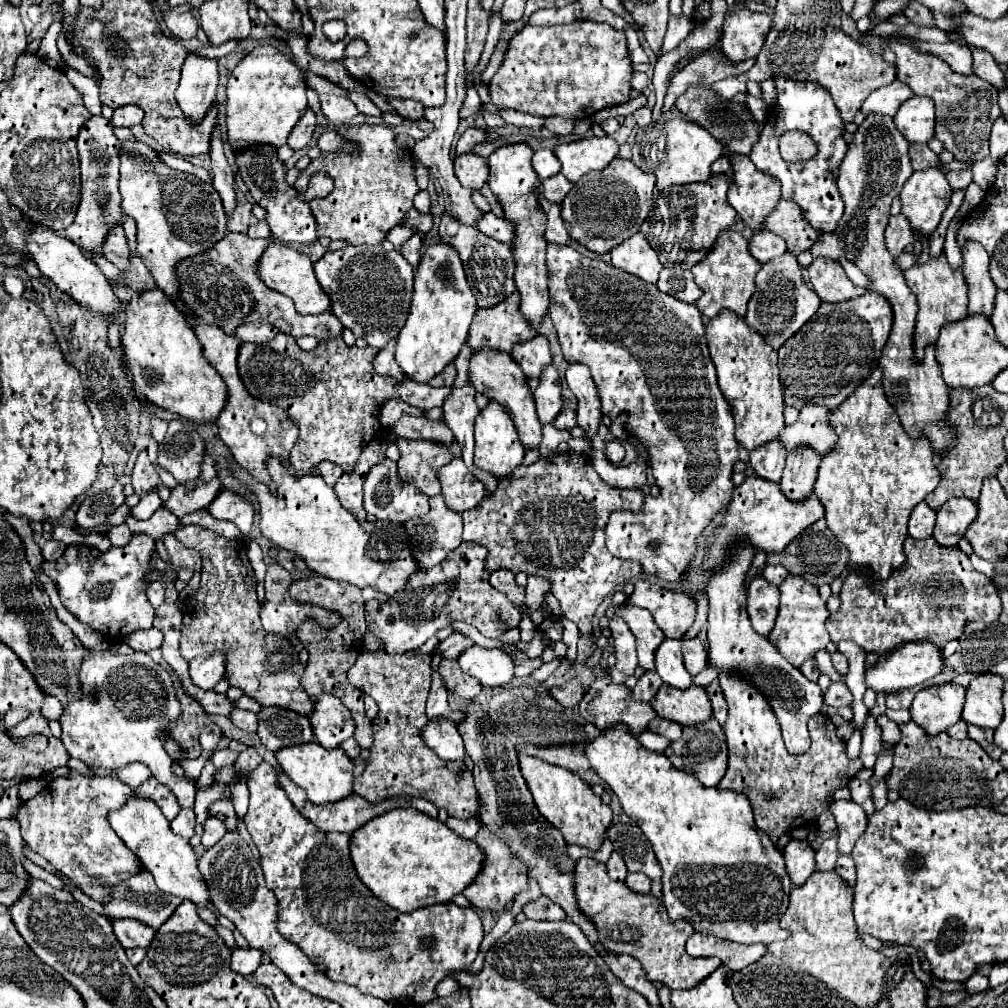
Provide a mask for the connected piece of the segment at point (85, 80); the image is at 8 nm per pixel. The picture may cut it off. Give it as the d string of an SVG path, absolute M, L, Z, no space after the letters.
M66 67L66 77L72 81L72 85L84 93L84 105L92 115L101 114L102 102L99 98L99 88L94 79L78 73L72 67Z

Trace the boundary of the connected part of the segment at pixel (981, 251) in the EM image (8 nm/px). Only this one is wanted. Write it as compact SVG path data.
M966 243L964 245L964 279L968 283L968 315L984 315L986 319L992 317L996 287L988 275L990 257L980 243Z

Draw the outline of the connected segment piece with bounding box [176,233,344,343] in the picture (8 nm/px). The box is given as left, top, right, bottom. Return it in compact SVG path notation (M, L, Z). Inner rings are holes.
M228 233L220 243L216 243L210 251L204 251L192 259L184 259L176 265L176 275L180 283L180 295L178 301L184 303L190 315L198 317L204 323L212 323L214 327L220 327L224 333L232 335L234 329L246 321L268 321L274 327L278 327L282 333L292 337L312 335L320 341L342 337L342 323L332 315L332 311L304 317L296 313L294 303L268 289L256 275L256 261L262 255L264 247L272 243L270 239L250 239L242 233ZM324 317L326 317L326 329L324 329Z

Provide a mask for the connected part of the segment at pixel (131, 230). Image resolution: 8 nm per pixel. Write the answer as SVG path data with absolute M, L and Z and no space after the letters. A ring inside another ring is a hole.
M124 217L122 227L126 231L126 239L128 239L128 245L130 245L130 253L136 255L136 221L132 217Z

